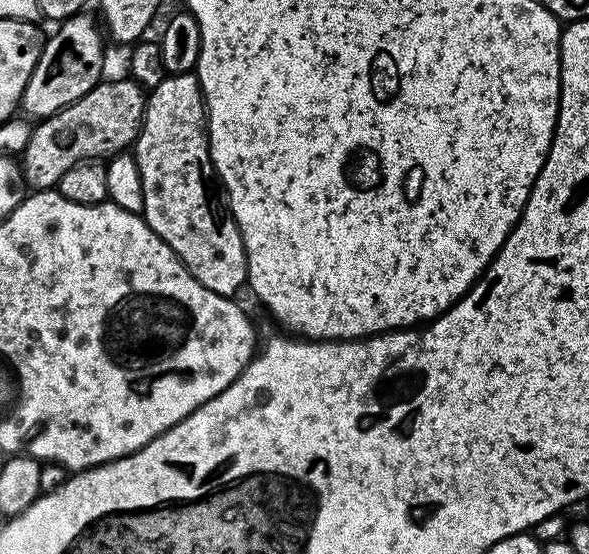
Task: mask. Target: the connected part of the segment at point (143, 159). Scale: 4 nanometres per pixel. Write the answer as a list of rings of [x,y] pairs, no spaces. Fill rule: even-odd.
[[[196,73],[169,74],[148,91],[145,117],[135,143],[135,157],[141,177],[139,202],[140,205],[145,205],[145,222],[172,248],[174,254],[185,263],[185,269],[198,282],[202,282],[207,289],[219,296],[233,298],[236,290],[246,285],[249,265],[245,263],[245,245],[237,223],[229,216],[221,218],[216,204],[213,203],[215,171],[213,161],[209,159],[205,97],[201,95],[201,85],[197,83]]]

